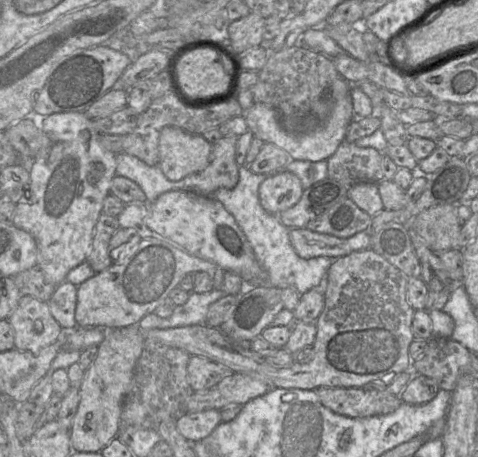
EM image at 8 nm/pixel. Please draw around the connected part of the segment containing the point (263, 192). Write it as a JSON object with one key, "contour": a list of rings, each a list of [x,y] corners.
{"contour":[[[281,171],[259,186],[259,200],[270,214],[278,215],[295,205],[303,194],[300,179],[289,171]]]}

